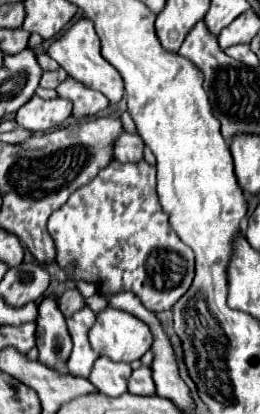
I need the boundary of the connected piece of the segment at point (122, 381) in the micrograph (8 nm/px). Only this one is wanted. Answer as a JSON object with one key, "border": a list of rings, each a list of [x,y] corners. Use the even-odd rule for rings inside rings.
{"border":[[[98,358],[92,366],[92,384],[98,392],[106,396],[122,396],[128,386],[128,378],[132,374],[130,364],[112,362],[108,358]]]}

